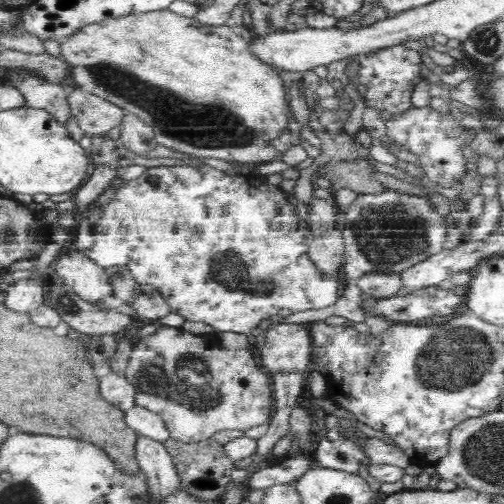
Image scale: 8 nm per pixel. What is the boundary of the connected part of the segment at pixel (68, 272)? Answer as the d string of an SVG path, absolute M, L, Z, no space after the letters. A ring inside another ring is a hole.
M70 250L58 255L54 266L62 285L87 301L98 302L112 292L106 270L82 252Z

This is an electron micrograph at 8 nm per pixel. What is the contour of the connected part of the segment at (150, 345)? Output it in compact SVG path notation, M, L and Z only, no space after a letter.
M161 326L156 333L134 340L124 376L136 387L136 404L161 414L170 434L176 440L194 444L212 439L222 430L247 430L268 424L275 408L273 380L260 368L252 350L228 350L209 347L202 335L180 327Z

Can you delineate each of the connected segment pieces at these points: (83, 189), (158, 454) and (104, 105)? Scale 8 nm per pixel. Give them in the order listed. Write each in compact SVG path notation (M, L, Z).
M106 163L97 164L89 180L73 193L78 218L86 216L86 210L88 210L90 203L94 202L100 194L112 186L112 181L118 178L116 169L116 167Z
M137 433L134 452L137 466L142 467L150 477L154 494L165 495L179 485L174 459L166 451L163 441Z
M81 86L69 89L67 103L70 116L76 118L82 132L87 135L106 134L111 128L118 127L125 112Z

